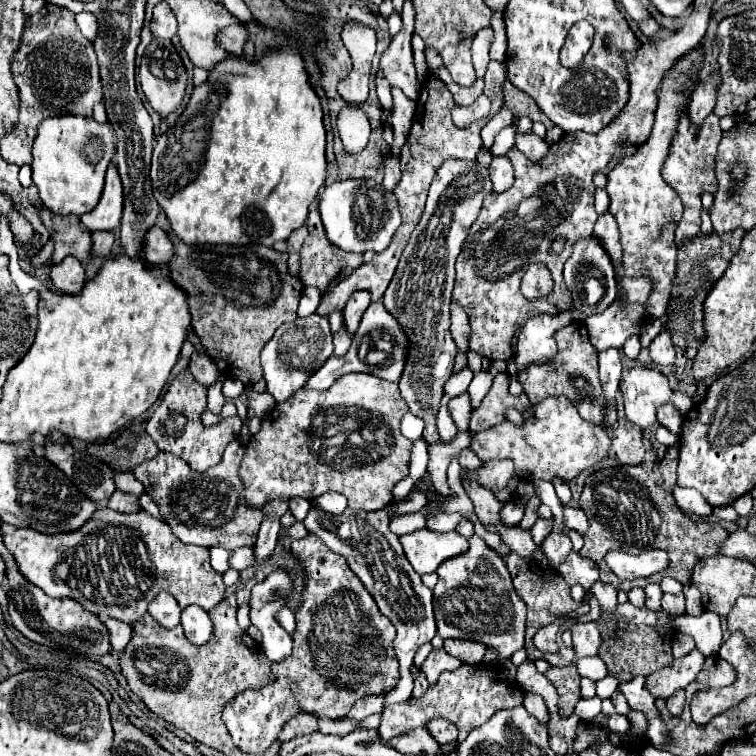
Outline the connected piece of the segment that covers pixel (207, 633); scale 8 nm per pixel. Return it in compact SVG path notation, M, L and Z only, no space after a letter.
M195 605L185 607L181 611L181 627L185 631L185 637L193 645L207 643L207 639L211 637L211 631L213 631L209 615L201 607L195 607Z

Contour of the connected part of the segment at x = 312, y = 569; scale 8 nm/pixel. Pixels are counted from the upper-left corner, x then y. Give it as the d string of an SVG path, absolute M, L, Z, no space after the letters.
M309 533L305 539L293 541L291 553L303 567L305 575L305 589L301 595L303 599L299 609L295 611L297 627L293 633L293 653L281 663L273 663L273 685L267 685L257 691L243 691L243 695L237 695L231 703L227 703L223 711L223 721L233 737L233 743L239 749L257 755L261 755L271 743L275 743L279 727L283 727L285 719L297 715L299 709L319 717L339 719L349 713L357 699L365 695L389 693L399 681L399 663L393 651L395 627L391 627L389 619L383 619L383 615L379 615L375 601L371 599L371 595L367 595L363 583L359 583L357 575L349 569L347 559L335 555L333 551L327 551L325 543L313 533Z

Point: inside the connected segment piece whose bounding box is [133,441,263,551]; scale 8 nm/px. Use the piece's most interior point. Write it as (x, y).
(206, 508)

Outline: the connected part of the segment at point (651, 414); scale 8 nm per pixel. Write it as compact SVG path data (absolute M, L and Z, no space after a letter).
M647 367L629 369L621 377L619 389L623 393L625 417L641 429L647 429L655 423L655 411L663 403L669 403L669 401L675 403L675 407L683 415L687 411L691 411L691 407L693 407L689 395L671 391L667 377L663 377L659 371L647 369Z

